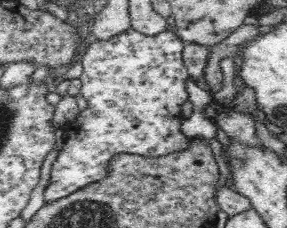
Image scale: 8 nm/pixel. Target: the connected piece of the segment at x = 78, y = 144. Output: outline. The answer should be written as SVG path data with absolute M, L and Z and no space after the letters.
M133 27L121 31L111 40L92 39L85 43L79 62L83 65L80 93L88 106L75 118L79 132L64 144L51 166L50 184L45 190L45 204L69 196L108 175L109 159L116 154L129 153L143 157L158 157L182 151L188 147L189 138L180 129L183 117L181 106L188 99L186 85L190 76L182 58L185 43L173 31L163 31L155 36L145 36Z

